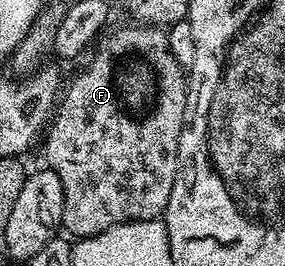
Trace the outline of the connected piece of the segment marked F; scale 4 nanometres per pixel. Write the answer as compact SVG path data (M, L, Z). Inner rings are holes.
M130 22L127 28L118 28L115 32L107 31L105 35L97 41L96 47L93 49L94 57L86 64L86 72L78 72L74 76L74 81L70 85L65 85L64 91L60 96L60 103L57 105L56 111L53 113L52 119L49 121L48 127L44 132L44 140L46 136L46 162L45 167L55 171L59 175L61 185L64 188L64 206L61 227L70 231L69 235L74 238L84 236L95 236L104 230L108 230L117 224L126 224L130 220L157 220L163 215L168 206L168 198L172 194L172 186L176 182L176 174L178 173L178 147L180 146L180 138L182 137L182 129L188 120L188 76L181 66L176 62L176 58L172 58L172 50L168 50L168 38L165 31L161 27L151 27L137 22Z

